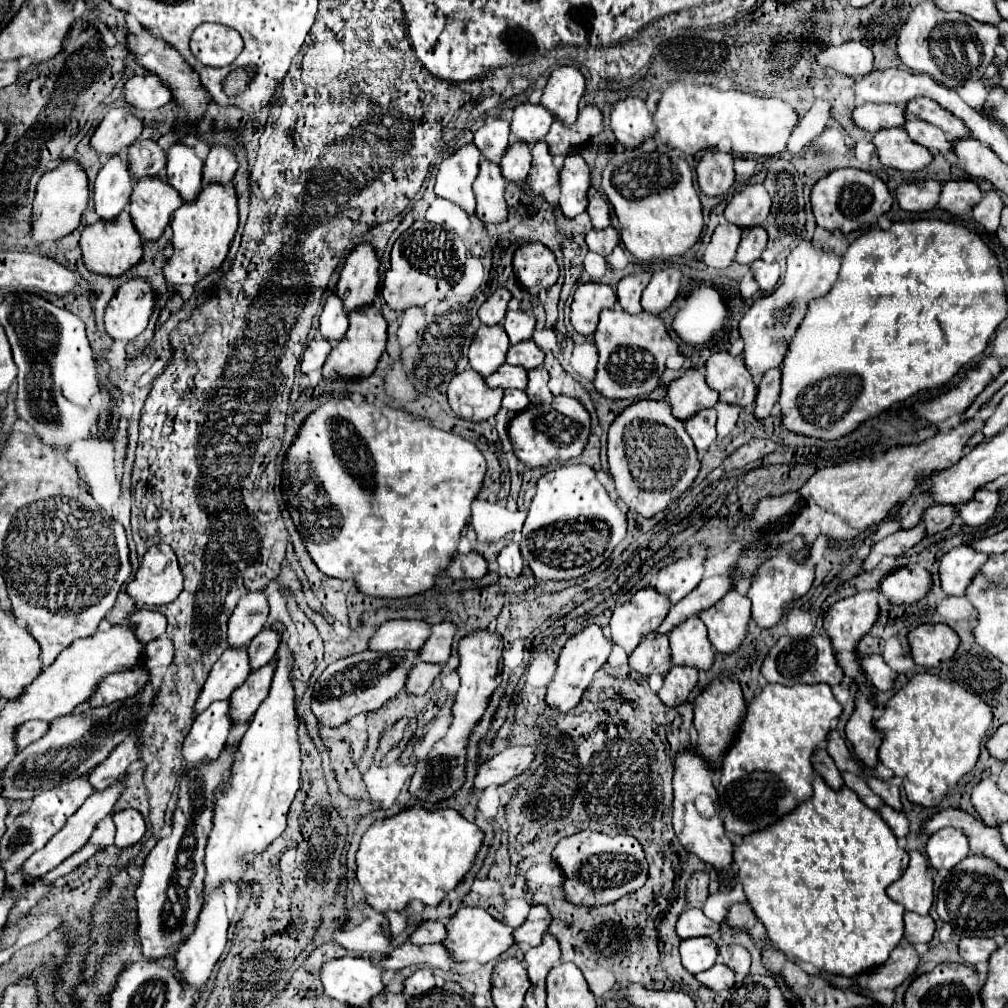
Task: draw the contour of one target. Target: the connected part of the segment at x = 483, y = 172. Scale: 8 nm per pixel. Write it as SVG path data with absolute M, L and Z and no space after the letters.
M482 159L480 173L474 181L476 217L480 221L504 223L508 219L504 189L506 189L506 179L502 179L500 167L496 163L486 163L486 159Z

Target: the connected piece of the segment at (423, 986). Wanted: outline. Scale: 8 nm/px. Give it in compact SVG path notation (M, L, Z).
M424 967L424 969L418 969L412 977L406 979L404 983L404 995L420 995L420 993L426 993L428 989L434 987L434 975L432 975L432 969Z

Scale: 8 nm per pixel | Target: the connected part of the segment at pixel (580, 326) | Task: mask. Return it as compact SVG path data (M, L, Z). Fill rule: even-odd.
M584 283L574 293L570 323L576 333L592 335L596 331L600 311L614 307L616 307L616 293L612 287L602 283Z

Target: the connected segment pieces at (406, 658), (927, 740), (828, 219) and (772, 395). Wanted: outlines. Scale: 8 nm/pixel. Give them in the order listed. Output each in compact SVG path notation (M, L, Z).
M364 651L328 665L314 685L312 699L314 715L324 727L340 727L358 713L380 709L388 699L402 693L402 689L406 687L408 673L418 661L418 653L420 651L392 651L392 653Z
M918 673L888 701L884 713L876 719L876 727L884 733L878 755L880 763L904 779L904 793L910 803L938 807L976 765L990 721L990 707L980 697L954 681L944 681L932 673Z
M836 169L830 175L822 177L810 195L812 201L812 211L816 217L818 227L828 229L828 231L840 231L840 233L852 233L858 229L866 229L870 225L876 225L878 217L888 213L894 199L886 187L886 183L868 171L860 169Z
M768 371L768 375L762 377L756 393L756 407L754 407L754 417L764 419L770 415L772 405L778 401L778 391L780 391L780 371Z

